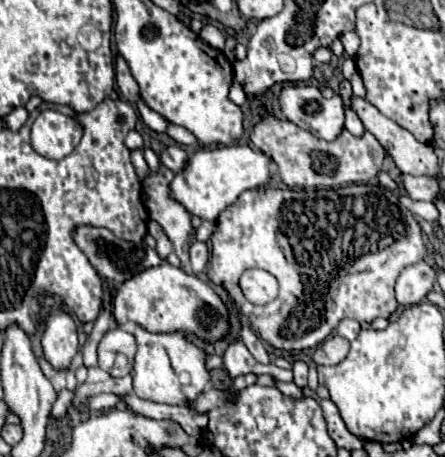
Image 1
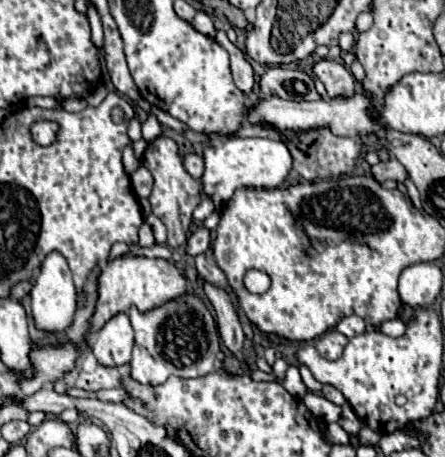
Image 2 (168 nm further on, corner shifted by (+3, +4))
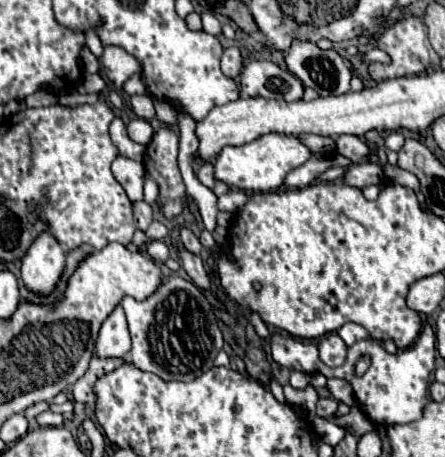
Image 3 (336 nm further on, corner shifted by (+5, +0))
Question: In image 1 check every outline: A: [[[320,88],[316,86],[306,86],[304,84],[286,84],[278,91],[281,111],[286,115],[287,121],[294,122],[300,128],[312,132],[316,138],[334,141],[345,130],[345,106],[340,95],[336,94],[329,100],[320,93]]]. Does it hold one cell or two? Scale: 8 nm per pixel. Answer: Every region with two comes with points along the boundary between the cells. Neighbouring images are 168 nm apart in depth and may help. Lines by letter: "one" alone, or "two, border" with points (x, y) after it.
A: one

